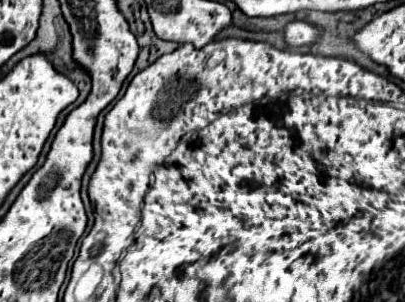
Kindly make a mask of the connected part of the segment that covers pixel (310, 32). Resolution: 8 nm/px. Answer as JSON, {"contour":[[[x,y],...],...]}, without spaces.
{"contour":[[[291,22],[285,28],[285,40],[289,46],[311,46],[315,42],[317,30],[307,22]]]}

